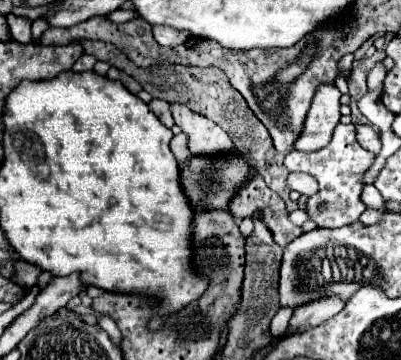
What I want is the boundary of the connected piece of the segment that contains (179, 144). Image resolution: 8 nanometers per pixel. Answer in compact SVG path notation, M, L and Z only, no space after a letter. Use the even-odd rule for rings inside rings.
M176 134L176 136L172 138L172 142L170 142L170 148L172 148L174 156L178 158L178 162L182 162L184 158L190 156L190 150L188 150L188 146L186 146L186 136L184 136L184 134Z

